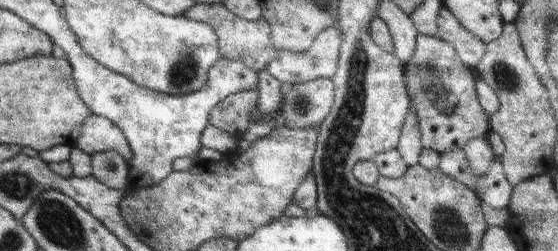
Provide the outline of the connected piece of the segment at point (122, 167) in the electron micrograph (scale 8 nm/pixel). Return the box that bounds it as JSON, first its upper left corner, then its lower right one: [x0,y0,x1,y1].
[91,150,129,189]

